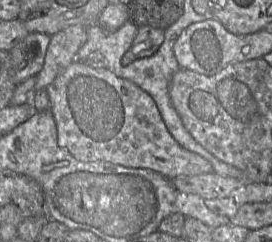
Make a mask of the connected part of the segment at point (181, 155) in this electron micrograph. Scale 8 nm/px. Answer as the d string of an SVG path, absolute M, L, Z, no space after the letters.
M74 61L46 87L50 111L57 127L58 145L82 162L107 161L129 168L144 168L171 180L178 176L212 173L209 161L183 148L169 133L153 98L135 83L106 69L94 69Z

